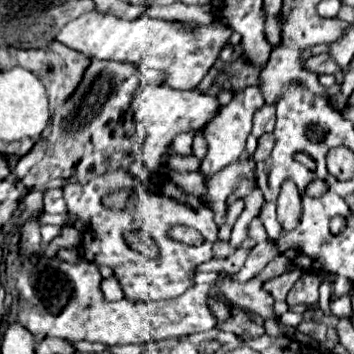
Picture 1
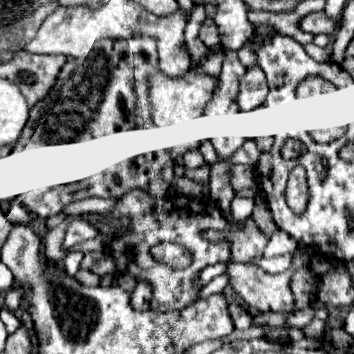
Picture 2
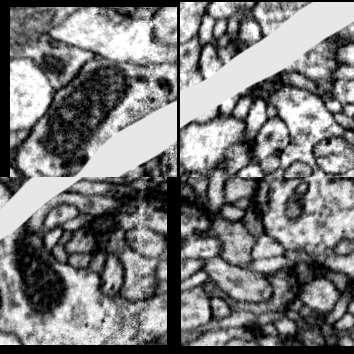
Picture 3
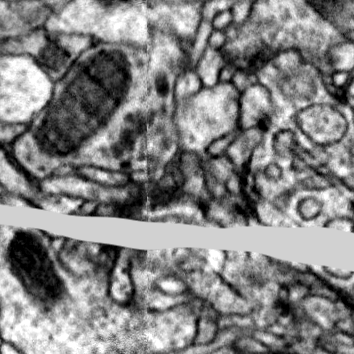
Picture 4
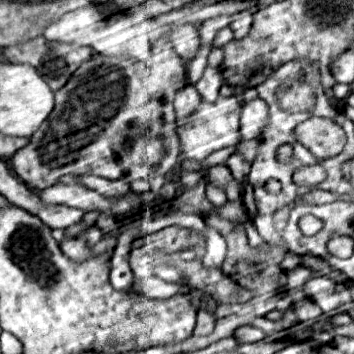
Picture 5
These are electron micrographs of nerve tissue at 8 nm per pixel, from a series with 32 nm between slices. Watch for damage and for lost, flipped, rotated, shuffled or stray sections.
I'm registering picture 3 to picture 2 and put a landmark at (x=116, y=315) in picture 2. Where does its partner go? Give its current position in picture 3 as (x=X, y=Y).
(x=84, y=299)

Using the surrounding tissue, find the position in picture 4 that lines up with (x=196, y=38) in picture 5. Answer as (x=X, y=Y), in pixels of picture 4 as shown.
(x=196, y=19)

